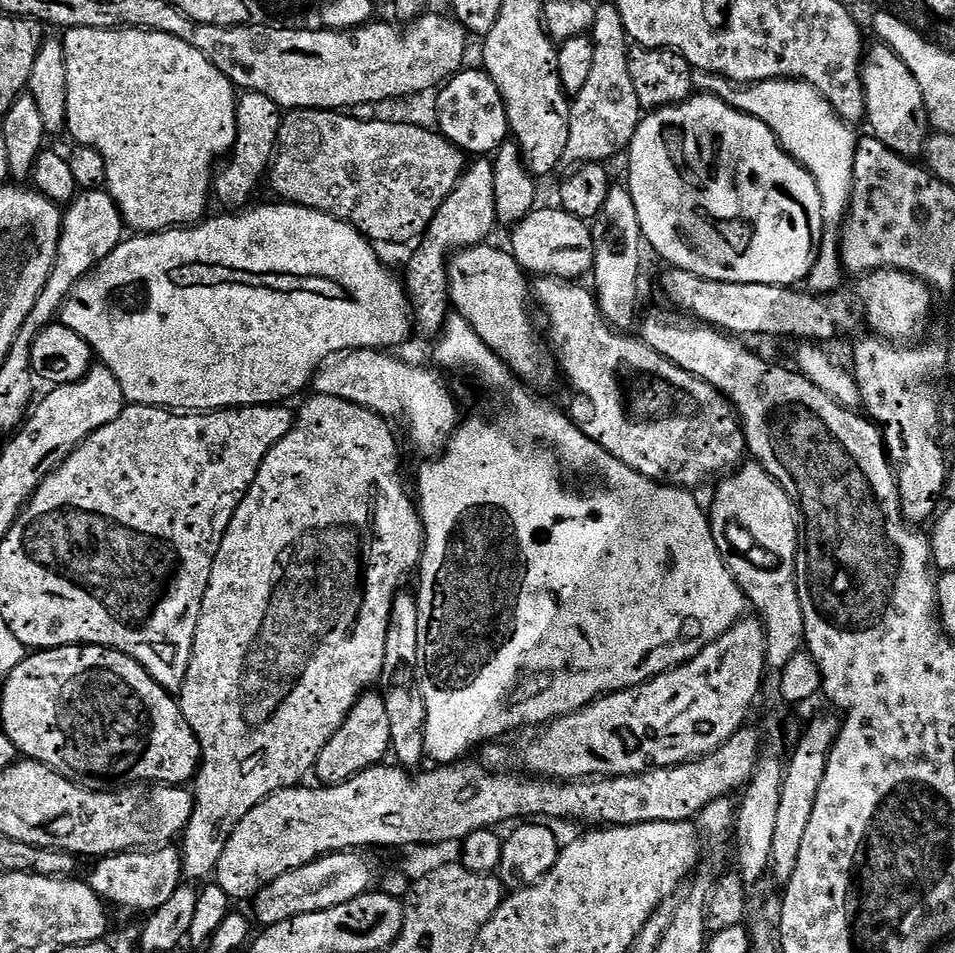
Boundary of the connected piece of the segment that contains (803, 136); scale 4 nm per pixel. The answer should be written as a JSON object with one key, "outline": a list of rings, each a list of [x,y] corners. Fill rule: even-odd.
{"outline":[[[694,70],[691,82],[695,91],[716,96],[732,108],[758,118],[776,136],[784,152],[794,157],[814,178],[819,193],[822,194],[823,234],[806,286],[815,295],[835,293],[844,278],[840,238],[848,216],[849,202],[852,201],[854,154],[858,139],[853,134],[855,131],[804,81],[767,80],[740,87],[724,76]]]}

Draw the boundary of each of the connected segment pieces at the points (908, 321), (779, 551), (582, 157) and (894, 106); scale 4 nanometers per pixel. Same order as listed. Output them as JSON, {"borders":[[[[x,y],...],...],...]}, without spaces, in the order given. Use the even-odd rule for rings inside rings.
{"borders":[[[[879,268],[857,279],[856,300],[864,311],[864,320],[875,335],[893,342],[916,342],[928,328],[932,316],[934,293],[927,284],[916,279],[909,272],[899,272],[893,268]]],[[[744,462],[739,465],[731,474],[725,475],[723,479],[715,485],[716,497],[712,500],[712,508],[710,504],[710,523],[712,525],[712,537],[718,546],[718,554],[726,562],[726,566],[730,570],[730,574],[738,582],[738,586],[744,591],[744,599],[749,605],[754,607],[755,615],[760,617],[760,621],[764,624],[764,633],[766,634],[766,642],[768,643],[768,668],[779,670],[786,666],[786,662],[790,662],[790,658],[794,658],[794,654],[801,651],[804,644],[804,619],[802,618],[802,602],[796,593],[796,555],[800,549],[800,521],[798,519],[798,509],[795,499],[789,496],[779,482],[765,470],[758,462]]],[[[610,2],[597,7],[590,39],[594,46],[590,78],[586,78],[586,86],[571,101],[570,138],[564,159],[572,166],[608,162],[619,152],[627,153],[642,119],[638,94],[634,94],[634,82],[630,79],[630,41],[622,26],[622,14]]],[[[881,42],[874,43],[872,48],[867,49],[866,55],[862,61],[862,75],[864,78],[864,97],[866,98],[866,124],[869,124],[871,135],[880,140],[887,148],[894,150],[899,156],[916,158],[924,151],[924,143],[930,135],[930,125],[928,120],[926,102],[923,101],[922,90],[919,89],[918,81],[910,74],[906,68],[906,63],[894,54]]]]}

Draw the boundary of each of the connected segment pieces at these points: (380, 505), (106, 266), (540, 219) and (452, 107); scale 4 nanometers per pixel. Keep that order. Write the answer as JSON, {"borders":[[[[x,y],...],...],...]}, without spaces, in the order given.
{"borders":[[[[313,395],[311,399],[301,406],[300,412],[298,408],[292,422],[292,429],[286,434],[286,438],[279,440],[270,450],[270,454],[266,454],[266,458],[262,462],[262,466],[258,470],[258,474],[254,478],[250,490],[242,498],[242,502],[234,514],[234,518],[230,518],[230,526],[222,538],[222,546],[218,546],[218,554],[214,558],[214,566],[210,570],[210,582],[206,586],[206,594],[202,598],[202,614],[198,618],[198,630],[194,634],[194,650],[190,658],[190,670],[186,674],[184,685],[180,687],[178,693],[178,703],[182,714],[186,718],[186,722],[190,722],[190,726],[200,743],[200,771],[194,777],[194,785],[196,784],[196,805],[193,806],[192,817],[189,818],[188,825],[184,828],[184,848],[182,847],[182,859],[184,861],[183,879],[188,882],[196,882],[192,880],[204,882],[215,873],[218,862],[226,850],[226,842],[234,834],[238,822],[242,818],[246,818],[246,814],[250,814],[250,810],[254,810],[254,806],[258,806],[270,794],[274,794],[278,790],[299,785],[303,781],[300,779],[307,772],[309,775],[315,769],[318,754],[326,746],[326,742],[330,742],[330,738],[334,738],[338,726],[342,726],[342,722],[346,722],[346,714],[350,714],[350,710],[356,705],[356,700],[379,681],[382,674],[382,666],[386,662],[386,634],[390,626],[392,603],[396,595],[407,585],[404,583],[407,582],[408,575],[411,572],[413,575],[419,569],[420,557],[424,554],[424,524],[420,520],[420,513],[417,505],[414,503],[413,497],[411,500],[408,497],[407,490],[404,489],[404,476],[400,473],[400,452],[396,449],[396,436],[392,433],[391,426],[388,425],[391,423],[385,417],[380,416],[376,412],[366,410],[354,402],[346,402],[338,398],[318,395]]],[[[275,203],[264,204],[261,208],[236,210],[224,214],[228,216],[216,216],[213,220],[208,218],[195,226],[129,235],[76,283],[58,313],[59,323],[74,330],[74,334],[81,336],[92,347],[95,359],[107,366],[114,378],[118,378],[118,386],[122,386],[122,394],[128,404],[149,404],[155,408],[187,410],[192,414],[225,408],[249,408],[251,404],[276,406],[281,401],[288,402],[291,396],[298,395],[303,388],[307,389],[321,364],[327,364],[343,353],[355,352],[357,348],[392,350],[395,344],[413,335],[414,316],[410,311],[408,293],[401,277],[384,269],[373,241],[363,236],[347,220],[340,220],[329,212],[304,208],[301,204]]],[[[559,206],[537,207],[526,219],[511,229],[512,257],[520,263],[525,273],[536,278],[555,276],[558,280],[579,281],[579,276],[588,276],[592,263],[596,261],[596,241],[594,232],[585,221],[574,218]]],[[[465,67],[439,89],[436,120],[440,123],[440,135],[447,138],[455,148],[472,158],[488,158],[503,144],[509,143],[510,133],[506,106],[502,102],[502,96],[498,94],[498,86],[494,86],[487,72],[476,68]]]]}

